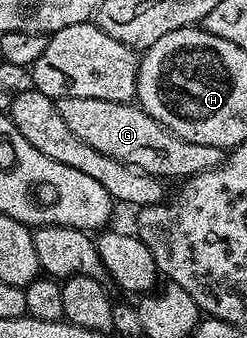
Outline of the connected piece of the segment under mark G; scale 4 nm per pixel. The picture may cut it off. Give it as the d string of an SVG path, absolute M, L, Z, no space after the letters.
M60 97L55 101L55 106L57 111L61 111L61 119L65 119L69 131L73 131L73 135L77 135L81 143L89 143L93 151L99 151L109 159L117 159L117 163L125 163L160 179L186 179L201 171L209 171L220 165L225 156L224 150L209 147L209 143L189 143L173 135L164 125L157 123L153 115L149 115L135 103L88 97Z

